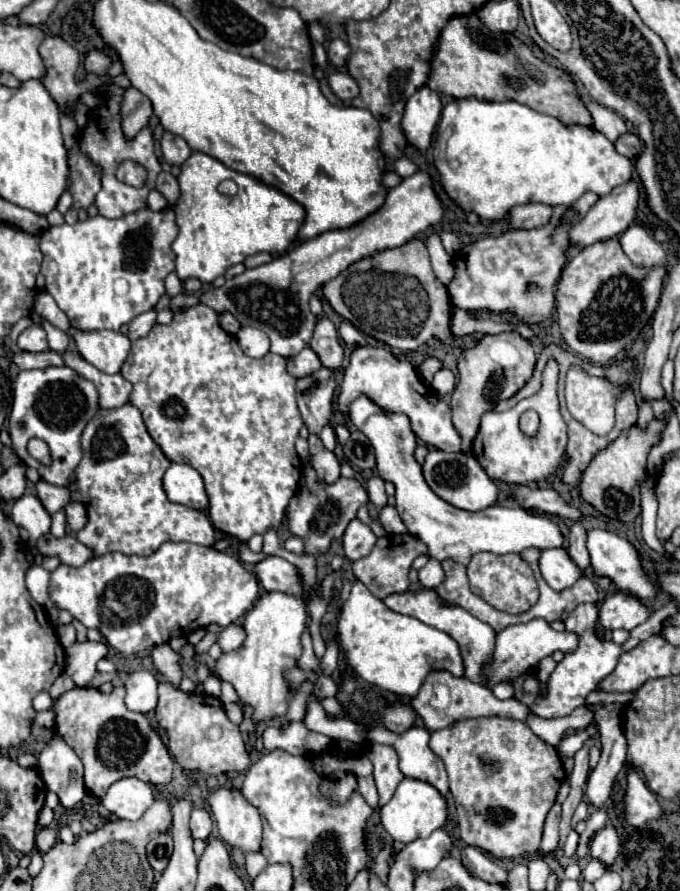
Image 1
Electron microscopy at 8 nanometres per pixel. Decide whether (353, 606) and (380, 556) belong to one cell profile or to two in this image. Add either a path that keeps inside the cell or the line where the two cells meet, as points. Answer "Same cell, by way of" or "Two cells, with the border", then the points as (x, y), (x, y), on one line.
Two cells, with the border (355, 579), (361, 580), (375, 598), (383, 601)

